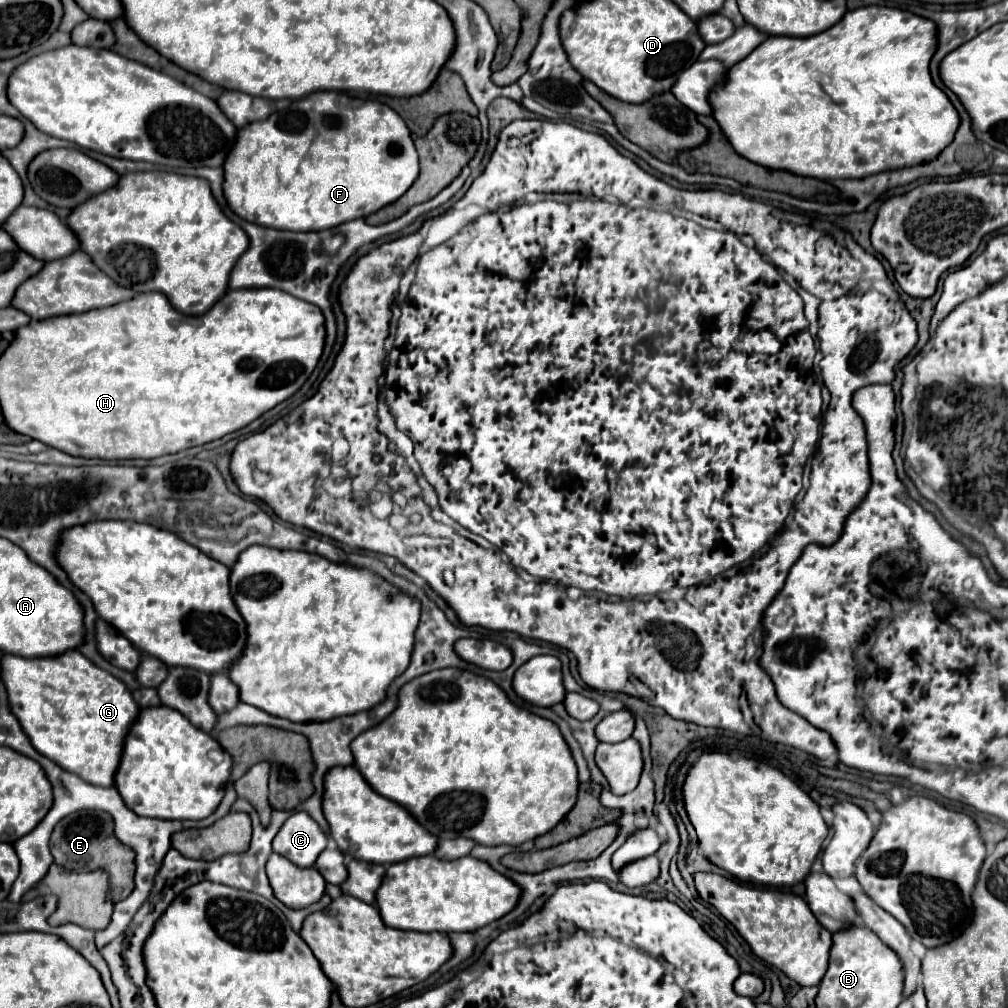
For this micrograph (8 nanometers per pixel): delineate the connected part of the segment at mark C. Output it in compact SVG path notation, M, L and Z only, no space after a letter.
M294 812L276 834L272 848L300 868L314 866L318 854L326 848L328 836L306 812Z

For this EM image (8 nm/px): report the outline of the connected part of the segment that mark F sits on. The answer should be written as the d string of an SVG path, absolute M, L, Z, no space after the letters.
M314 92L310 96L304 96L302 100L292 102L288 110L274 112L266 120L258 120L254 124L246 124L244 128L238 128L238 136L236 136L236 142L230 150L230 156L226 156L226 160L224 160L222 190L224 190L224 198L226 198L228 206L232 208L232 212L244 220L250 220L254 224L262 224L266 228L292 230L292 232L312 232L312 230L334 228L338 224L344 224L344 222L356 220L356 218L366 218L368 214L378 212L380 208L398 200L406 192L406 188L410 188L414 178L418 178L418 152L414 148L408 126L390 106L386 106L378 100L350 96L346 92Z

